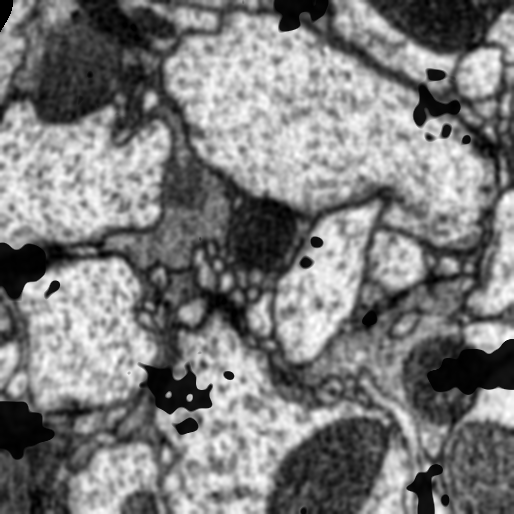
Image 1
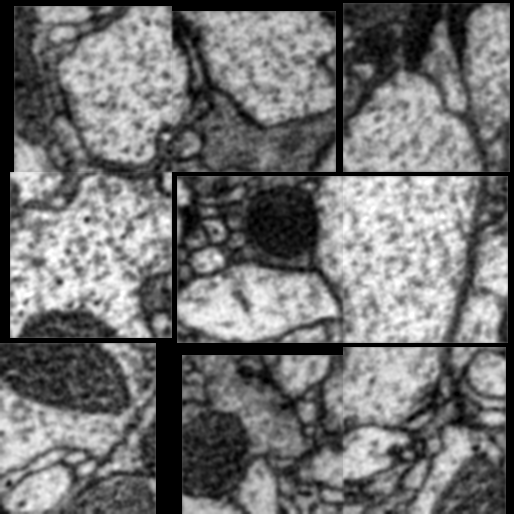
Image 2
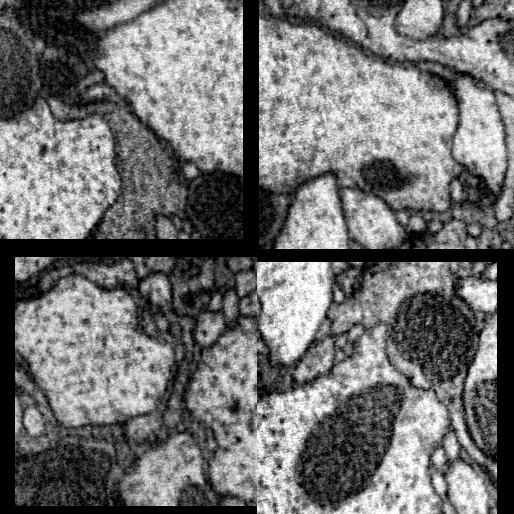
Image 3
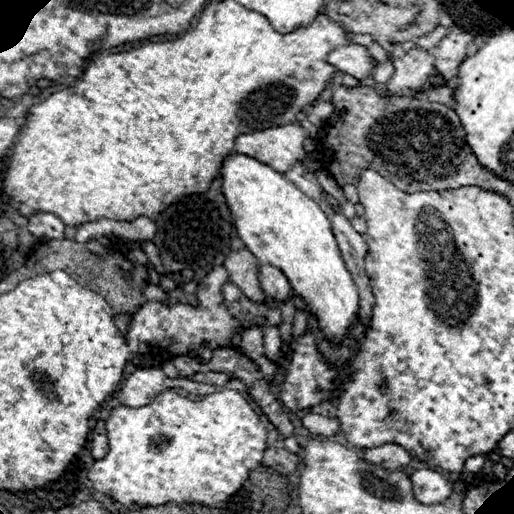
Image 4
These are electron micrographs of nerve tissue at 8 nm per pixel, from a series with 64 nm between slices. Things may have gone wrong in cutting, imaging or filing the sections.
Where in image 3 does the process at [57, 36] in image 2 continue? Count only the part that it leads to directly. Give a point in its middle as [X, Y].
[33, 422]

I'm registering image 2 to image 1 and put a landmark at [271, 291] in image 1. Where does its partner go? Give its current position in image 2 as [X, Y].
[236, 261]

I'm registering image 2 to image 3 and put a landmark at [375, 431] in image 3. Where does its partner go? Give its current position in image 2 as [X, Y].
[82, 397]

